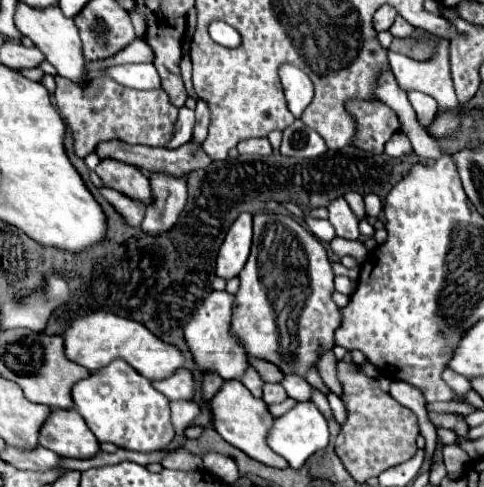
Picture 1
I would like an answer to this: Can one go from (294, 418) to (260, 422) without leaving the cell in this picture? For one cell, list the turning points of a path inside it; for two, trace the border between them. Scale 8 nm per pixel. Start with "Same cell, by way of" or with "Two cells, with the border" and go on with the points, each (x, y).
Two cells, with the border (275, 419), (269, 429), (266, 444), (277, 455), (282, 456), (289, 467)

